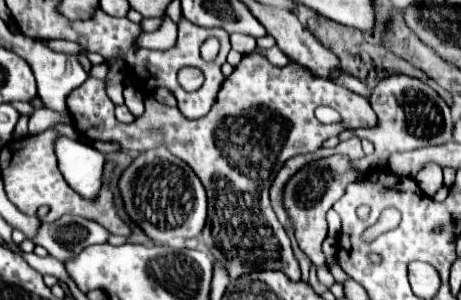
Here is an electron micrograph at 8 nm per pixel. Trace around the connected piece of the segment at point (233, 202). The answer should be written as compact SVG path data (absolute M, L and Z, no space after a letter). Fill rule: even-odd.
M257 52L243 56L223 82L209 114L197 120L189 120L177 108L147 96L143 116L131 124L121 124L115 118L115 105L107 96L107 82L97 78L87 78L85 84L75 88L67 96L67 108L75 130L93 142L115 142L123 152L137 154L165 140L167 148L193 168L207 190L209 202L201 240L215 262L227 270L231 282L261 270L279 270L293 282L301 280L299 262L293 256L289 238L269 204L271 180L285 160L315 152L329 136L347 128L371 128L377 120L367 98L315 76L301 64L277 68ZM317 106L337 110L341 122L321 124L315 118Z

